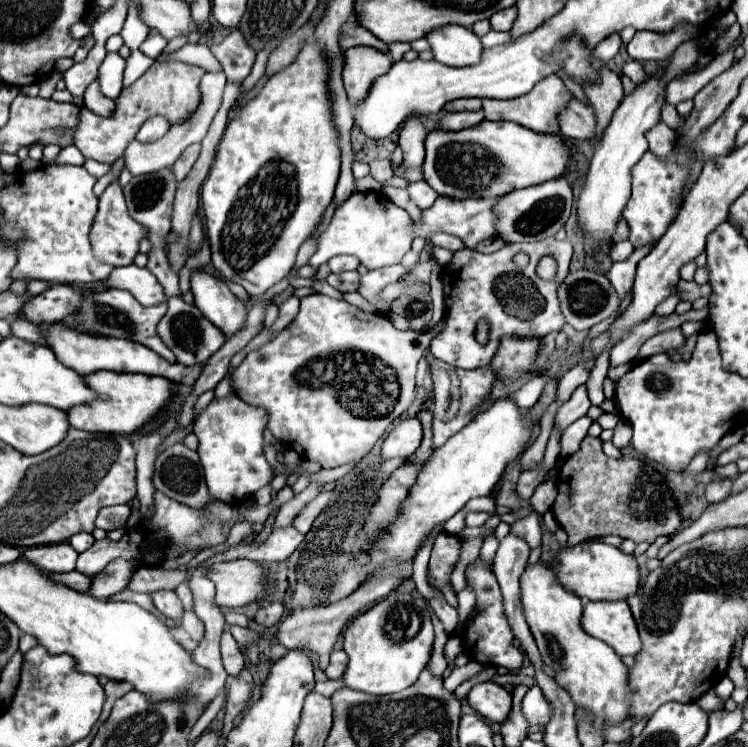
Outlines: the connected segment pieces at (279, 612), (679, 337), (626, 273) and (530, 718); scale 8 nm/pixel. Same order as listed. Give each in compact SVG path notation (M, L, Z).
M274 599L254 615L254 621L262 627L272 627L282 619L282 615L284 615L284 605L282 605L282 601Z
M670 329L670 331L662 331L654 337L650 337L642 347L640 347L640 357L646 359L650 355L662 353L662 351L670 351L670 349L680 349L684 345L686 337L682 335L682 329Z
M642 247L638 251L634 251L628 259L624 261L618 261L618 263L612 263L610 271L606 273L606 277L610 279L610 283L614 285L616 293L620 295L620 299L624 299L624 295L632 289L632 283L634 283L634 275L636 275L636 265L642 257L646 257L650 249L648 247Z
M532 685L522 699L522 713L530 725L546 725L550 719L550 705L542 697L538 685Z

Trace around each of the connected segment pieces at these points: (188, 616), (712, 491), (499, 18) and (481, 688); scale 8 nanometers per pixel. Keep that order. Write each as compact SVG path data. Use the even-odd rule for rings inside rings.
M184 611L182 619L180 619L180 625L190 633L190 637L200 643L200 639L204 637L204 623L196 617L194 611Z
M714 479L706 489L706 499L710 503L718 503L728 499L732 493L732 479Z
M512 5L512 7L502 9L496 15L492 15L490 25L494 31L510 31L514 21L516 21L516 15L518 15L518 9L516 9L516 5Z
M486 681L486 683L478 683L470 689L468 703L482 717L486 717L494 723L500 723L510 713L512 695L504 687L492 683L492 681Z

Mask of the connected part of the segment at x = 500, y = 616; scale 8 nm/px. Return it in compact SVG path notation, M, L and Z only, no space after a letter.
M476 559L472 565L468 565L466 575L468 575L468 581L472 583L472 587L476 591L476 605L474 605L468 621L466 621L466 629L462 635L464 653L482 665L506 667L508 671L518 671L524 663L524 653L512 645L514 635L512 635L512 629L508 627L508 619L504 615L502 593L500 593L500 587L498 587L494 573L490 569L486 569L480 563L480 559Z

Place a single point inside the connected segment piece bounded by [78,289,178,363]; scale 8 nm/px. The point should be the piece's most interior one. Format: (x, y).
(115, 313)

